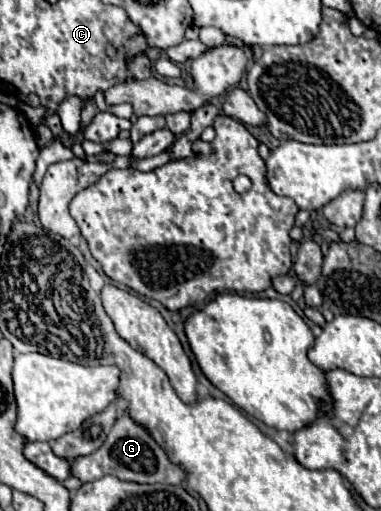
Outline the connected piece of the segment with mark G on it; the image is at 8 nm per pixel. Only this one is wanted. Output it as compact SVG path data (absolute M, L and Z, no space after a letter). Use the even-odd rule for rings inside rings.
M127 414L117 418L113 430L109 432L107 440L103 442L103 446L97 452L75 458L71 462L71 474L75 478L79 478L81 482L93 482L93 480L101 478L103 474L113 474L119 480L139 482L139 484L155 484L155 482L181 484L185 480L185 472L179 466L171 464L167 460L167 454L161 450L161 446L145 432L145 428L137 426ZM103 468L105 468L105 472L103 472Z

